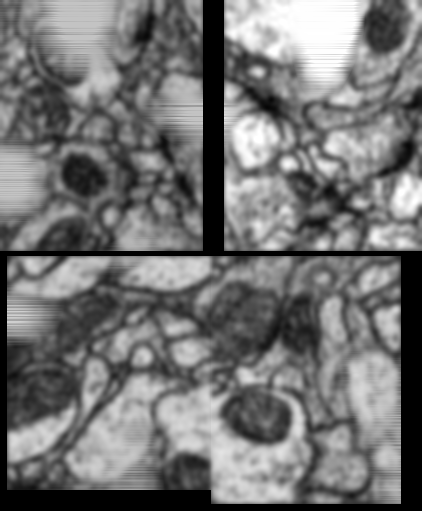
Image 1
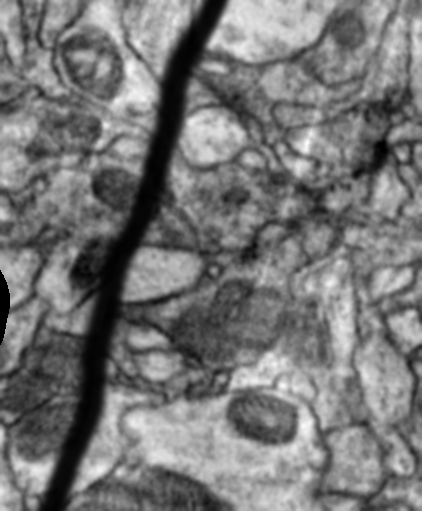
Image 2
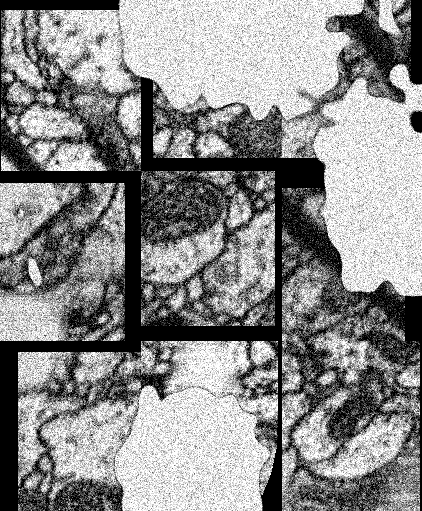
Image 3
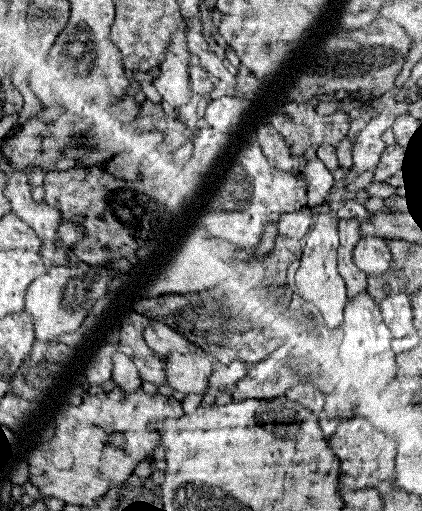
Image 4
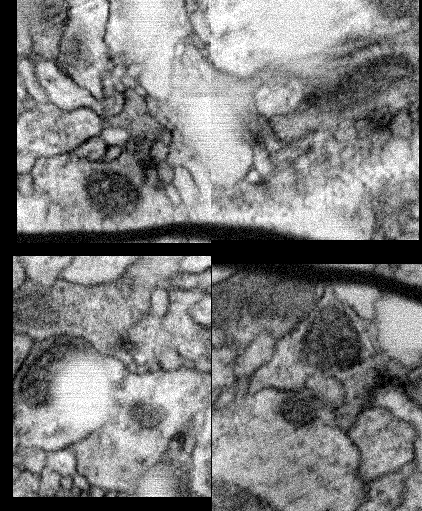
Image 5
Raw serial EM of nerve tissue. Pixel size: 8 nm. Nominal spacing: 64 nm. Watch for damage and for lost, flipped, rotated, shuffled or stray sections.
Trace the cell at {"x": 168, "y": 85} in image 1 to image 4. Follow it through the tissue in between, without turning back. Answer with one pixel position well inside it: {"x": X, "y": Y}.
{"x": 227, "y": 115}

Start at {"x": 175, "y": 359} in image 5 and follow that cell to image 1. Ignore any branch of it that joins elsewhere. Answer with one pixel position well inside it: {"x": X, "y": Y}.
{"x": 142, "y": 358}

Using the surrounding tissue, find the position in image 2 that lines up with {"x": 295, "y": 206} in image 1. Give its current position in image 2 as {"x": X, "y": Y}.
{"x": 259, "y": 203}

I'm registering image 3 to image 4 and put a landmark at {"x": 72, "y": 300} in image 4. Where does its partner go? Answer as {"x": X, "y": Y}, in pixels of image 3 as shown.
{"x": 336, "y": 432}

